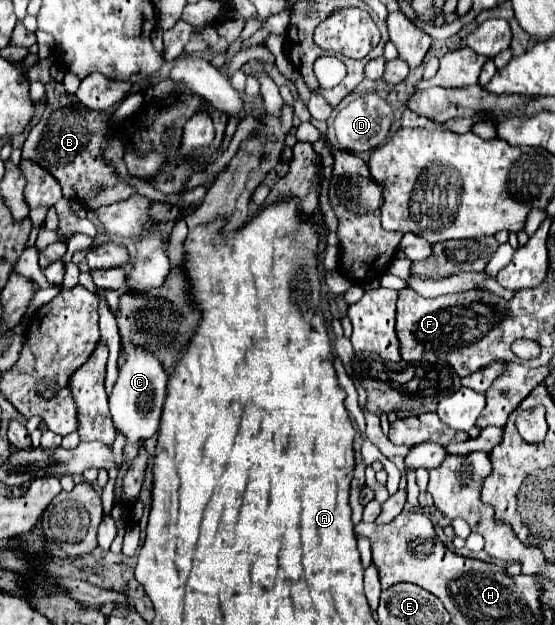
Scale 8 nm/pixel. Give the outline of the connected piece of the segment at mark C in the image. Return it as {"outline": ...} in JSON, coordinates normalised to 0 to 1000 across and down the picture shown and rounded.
{"outline":[[[229,554],[229,576],[214,589],[214,605],[204,618],[204,630],[196,634],[196,653],[207,685],[229,698],[229,707],[261,704],[283,691],[290,672],[290,653],[301,627],[297,618],[301,618],[301,598],[290,589],[286,576],[250,557]]]}

